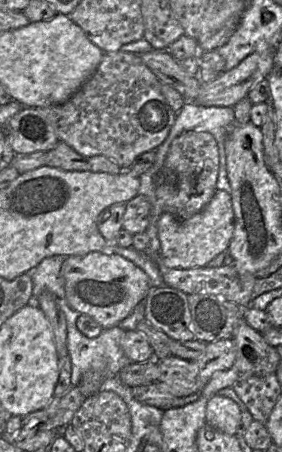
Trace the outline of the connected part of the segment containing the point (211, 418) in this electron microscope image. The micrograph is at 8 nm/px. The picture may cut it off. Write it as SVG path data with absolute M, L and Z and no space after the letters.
M214 395L206 405L206 423L211 427L235 435L241 422L241 410L230 398Z

